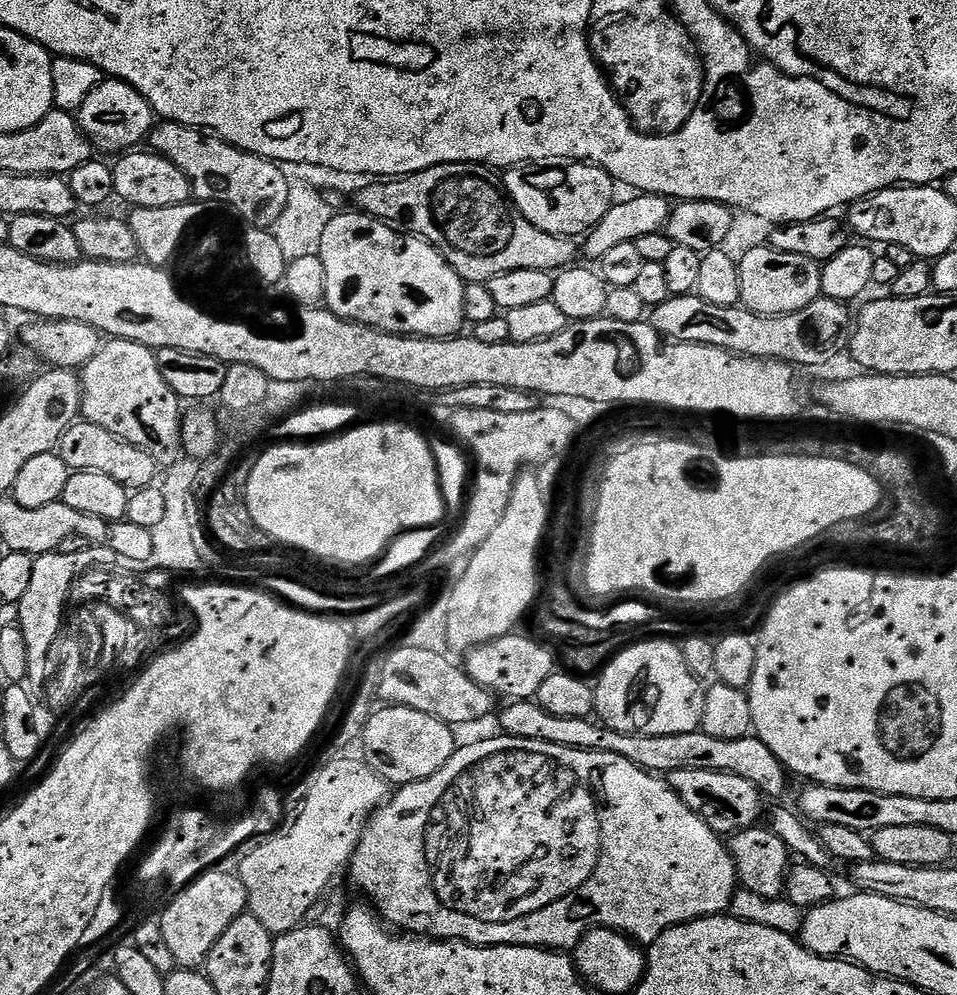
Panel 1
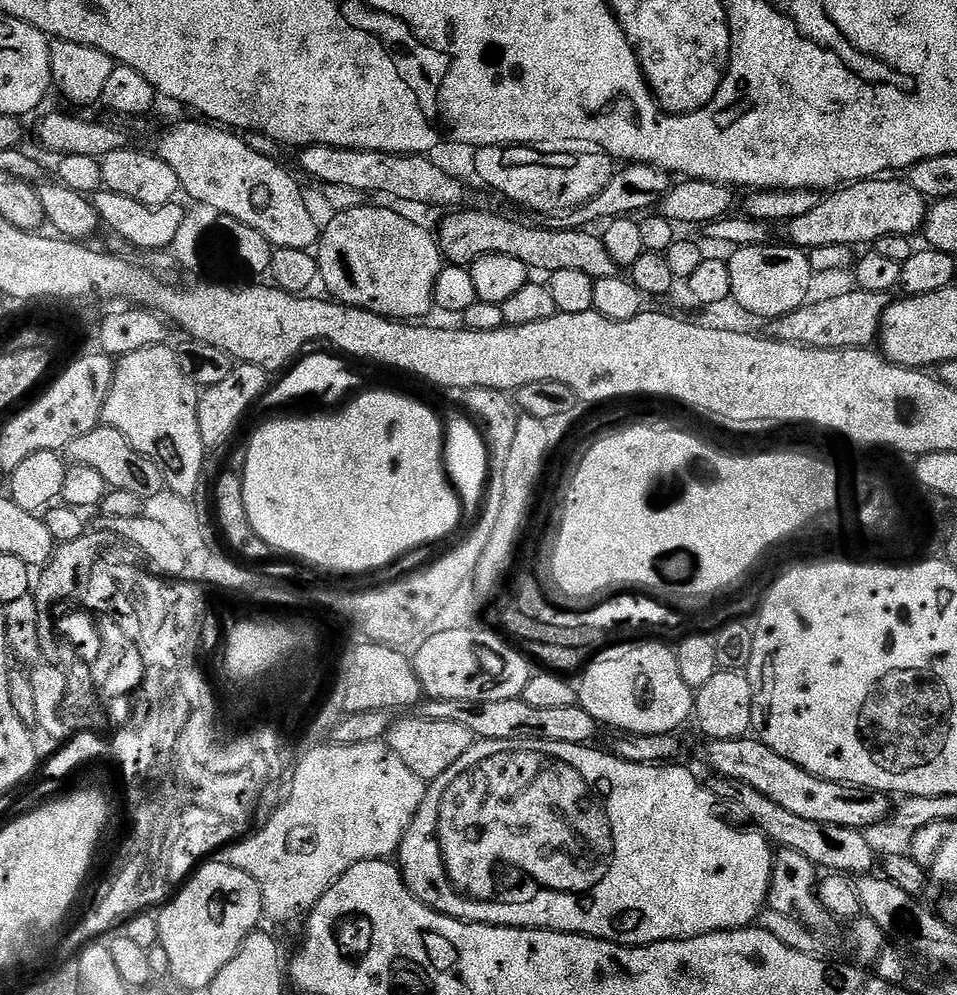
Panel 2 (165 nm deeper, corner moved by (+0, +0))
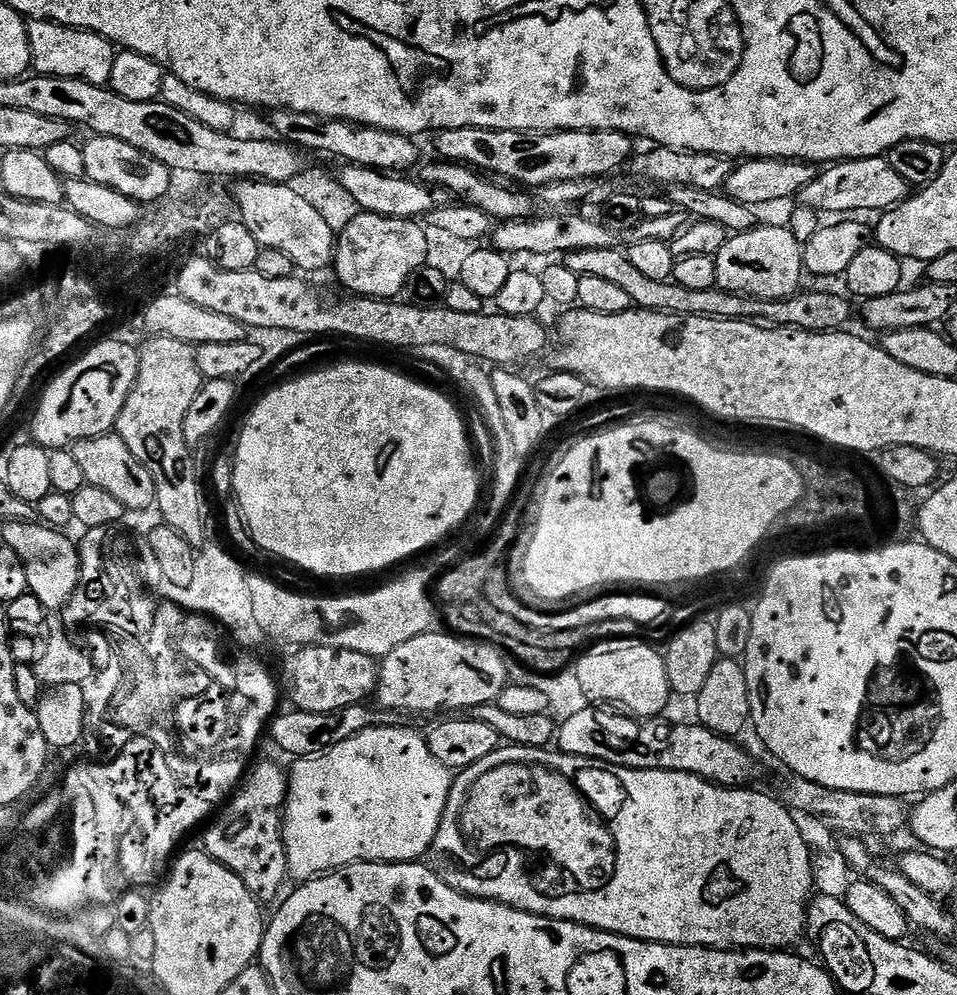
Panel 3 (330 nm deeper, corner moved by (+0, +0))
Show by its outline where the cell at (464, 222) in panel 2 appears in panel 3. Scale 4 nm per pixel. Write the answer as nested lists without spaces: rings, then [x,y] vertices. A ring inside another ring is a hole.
[[[616,246],[600,249],[578,250],[567,252],[562,262],[578,277],[602,278],[605,282],[614,282],[620,289],[630,294],[633,305],[644,308],[649,314],[669,312],[672,316],[705,316],[715,320],[750,320],[753,324],[765,328],[797,328],[803,332],[835,332],[843,329],[844,324],[852,316],[851,299],[844,300],[843,295],[832,291],[801,291],[785,300],[757,300],[755,296],[741,296],[739,292],[722,292],[714,287],[710,290],[686,290],[686,286],[678,286],[672,280],[654,282],[654,278],[646,278],[630,263],[630,258]]]

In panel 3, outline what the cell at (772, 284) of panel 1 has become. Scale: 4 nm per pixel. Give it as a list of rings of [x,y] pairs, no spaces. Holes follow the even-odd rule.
[[[757,226],[748,232],[737,232],[725,239],[722,250],[717,252],[716,287],[722,292],[739,292],[741,296],[755,296],[757,300],[785,300],[801,291],[800,279],[806,276],[802,243],[794,236],[788,226],[764,228]]]

